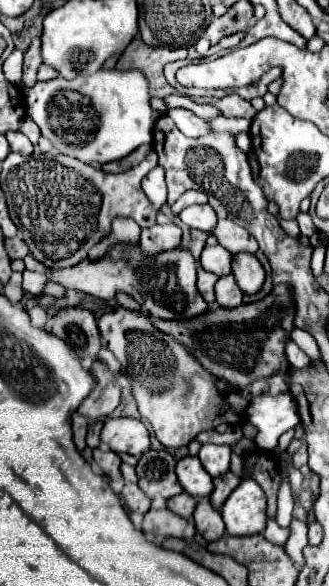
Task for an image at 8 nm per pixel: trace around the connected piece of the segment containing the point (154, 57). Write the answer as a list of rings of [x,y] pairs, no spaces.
[[[136,36],[120,56],[116,70],[140,70],[150,82],[150,96],[164,98],[168,94],[174,94],[172,86],[166,82],[162,74],[164,64],[182,60],[190,50],[191,47],[178,48],[175,51],[164,46],[150,48],[140,40],[140,36]]]

